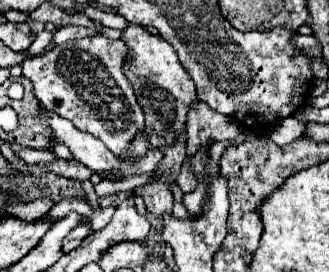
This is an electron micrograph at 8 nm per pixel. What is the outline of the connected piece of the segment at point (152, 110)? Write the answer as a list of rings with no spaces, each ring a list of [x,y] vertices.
[[[127,24],[121,40],[129,48],[123,72],[127,74],[127,80],[131,82],[137,102],[145,114],[145,126],[151,128],[151,146],[173,142],[173,138],[185,128],[189,104],[197,98],[195,82],[191,82],[191,76],[187,74],[187,70],[183,70],[173,46],[169,46],[167,40],[149,34],[143,26]]]

